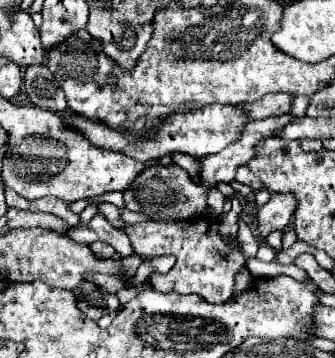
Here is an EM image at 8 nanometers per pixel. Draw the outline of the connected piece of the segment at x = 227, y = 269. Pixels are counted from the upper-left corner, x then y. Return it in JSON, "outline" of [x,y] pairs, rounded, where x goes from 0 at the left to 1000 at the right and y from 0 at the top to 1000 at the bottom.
{"outline":[[[600,603],[600,615],[552,620],[433,620],[409,631],[373,631],[373,654],[391,665],[403,709],[457,726],[469,715],[522,715],[528,737],[499,765],[451,765],[445,788],[475,816],[594,821],[630,849],[666,849],[696,827],[696,793],[707,754],[731,737],[731,715],[678,687],[654,654],[654,615],[642,603]]]}

